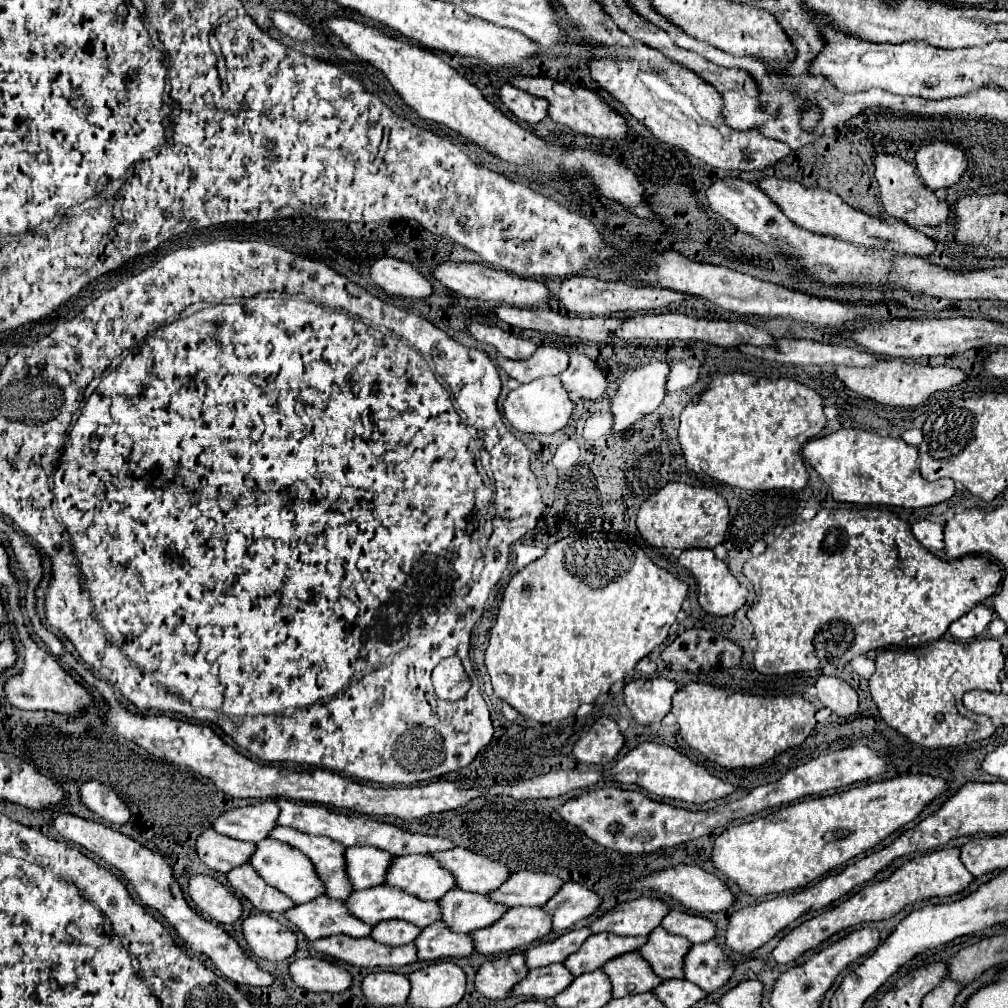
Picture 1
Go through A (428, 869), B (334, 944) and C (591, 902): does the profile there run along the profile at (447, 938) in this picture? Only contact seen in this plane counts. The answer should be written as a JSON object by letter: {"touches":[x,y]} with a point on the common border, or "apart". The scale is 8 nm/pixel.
{"A":"apart","B":{"touches":[416,951]},"C":"apart"}

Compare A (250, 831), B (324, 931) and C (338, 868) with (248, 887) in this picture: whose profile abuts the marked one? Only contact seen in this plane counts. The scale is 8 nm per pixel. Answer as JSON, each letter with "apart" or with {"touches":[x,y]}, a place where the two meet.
{"A":"apart","B":{"touches":[289,908]},"C":"apart"}

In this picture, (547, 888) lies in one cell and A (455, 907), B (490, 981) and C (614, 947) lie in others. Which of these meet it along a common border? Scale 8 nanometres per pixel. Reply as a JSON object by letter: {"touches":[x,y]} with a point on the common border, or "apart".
{"A":{"touches":[497,902]},"B":"apart","C":"apart"}

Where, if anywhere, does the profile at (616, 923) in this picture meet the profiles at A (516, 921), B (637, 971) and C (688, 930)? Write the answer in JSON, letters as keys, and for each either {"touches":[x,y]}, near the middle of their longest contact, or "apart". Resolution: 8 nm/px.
{"A":"apart","B":"apart","C":{"touches":[664,917]}}

